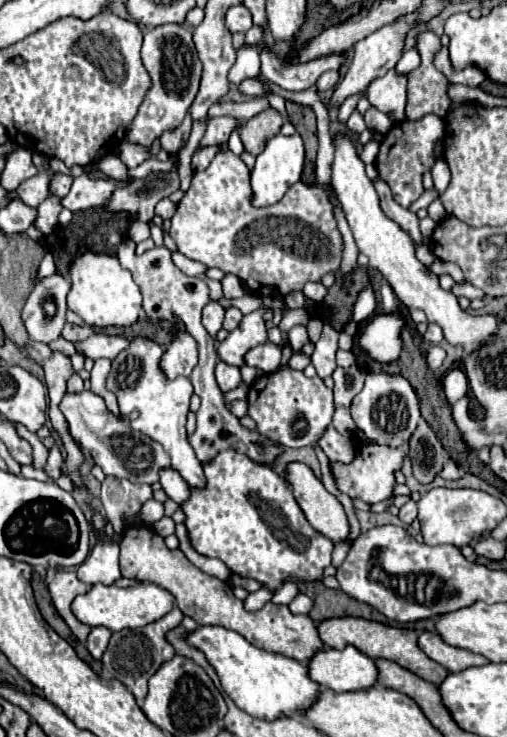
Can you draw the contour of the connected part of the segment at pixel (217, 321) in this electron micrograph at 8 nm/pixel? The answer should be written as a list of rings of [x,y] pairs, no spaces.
[[[211,302],[203,308],[203,324],[215,342],[217,342],[217,332],[221,330],[221,324],[223,324],[223,314],[225,310],[217,302]]]

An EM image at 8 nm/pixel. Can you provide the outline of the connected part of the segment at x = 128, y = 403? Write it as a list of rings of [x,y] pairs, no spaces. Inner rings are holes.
[[[133,338],[129,342],[129,348],[125,348],[113,360],[111,372],[107,376],[107,390],[117,396],[123,416],[129,416],[133,410],[139,412],[137,420],[129,422],[131,428],[159,442],[171,458],[171,468],[177,470],[191,488],[203,488],[203,484],[207,484],[207,478],[203,476],[203,466],[197,460],[185,436],[185,422],[189,414],[189,402],[193,396],[193,384],[185,376],[179,376],[175,380],[169,380],[165,376],[165,372],[159,368],[163,352],[165,348],[149,338]]]

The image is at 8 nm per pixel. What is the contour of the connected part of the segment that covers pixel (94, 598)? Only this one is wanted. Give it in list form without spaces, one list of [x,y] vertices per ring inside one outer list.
[[[95,584],[87,594],[77,596],[71,604],[73,614],[89,626],[105,626],[111,632],[119,632],[125,628],[141,628],[151,622],[161,620],[165,614],[173,610],[175,596],[167,590],[163,590],[157,584],[135,584],[129,588],[119,588],[119,586],[105,586],[105,584]]]

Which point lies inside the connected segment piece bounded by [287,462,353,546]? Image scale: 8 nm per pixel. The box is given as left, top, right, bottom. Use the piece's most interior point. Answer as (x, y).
(324, 512)

